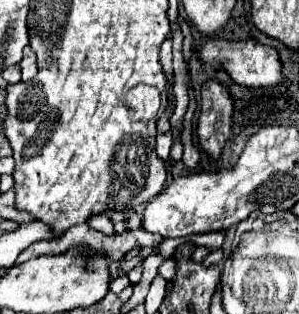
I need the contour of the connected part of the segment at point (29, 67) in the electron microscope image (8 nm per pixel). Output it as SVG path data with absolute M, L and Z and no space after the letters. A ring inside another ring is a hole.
M30 47L24 49L24 57L20 61L20 67L22 67L22 81L30 81L34 79L34 75L38 73L38 67L36 67L36 57L32 53Z

